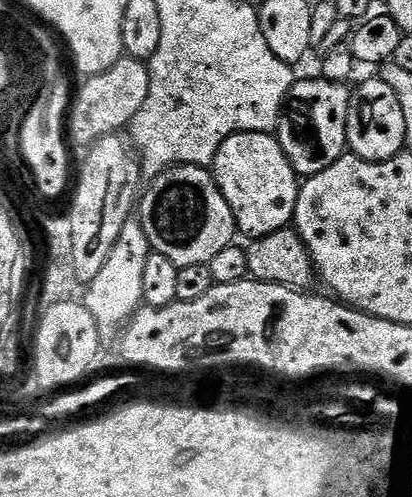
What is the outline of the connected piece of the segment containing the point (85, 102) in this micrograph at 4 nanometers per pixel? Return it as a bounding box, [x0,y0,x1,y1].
[69,54,150,146]

